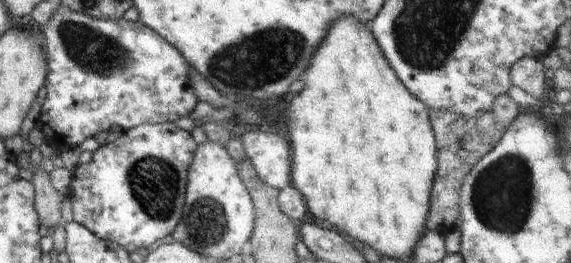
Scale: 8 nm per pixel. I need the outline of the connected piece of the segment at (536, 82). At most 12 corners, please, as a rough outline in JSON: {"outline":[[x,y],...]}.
{"outline":[[539,58],[511,67],[511,82],[541,99],[549,85]]}

